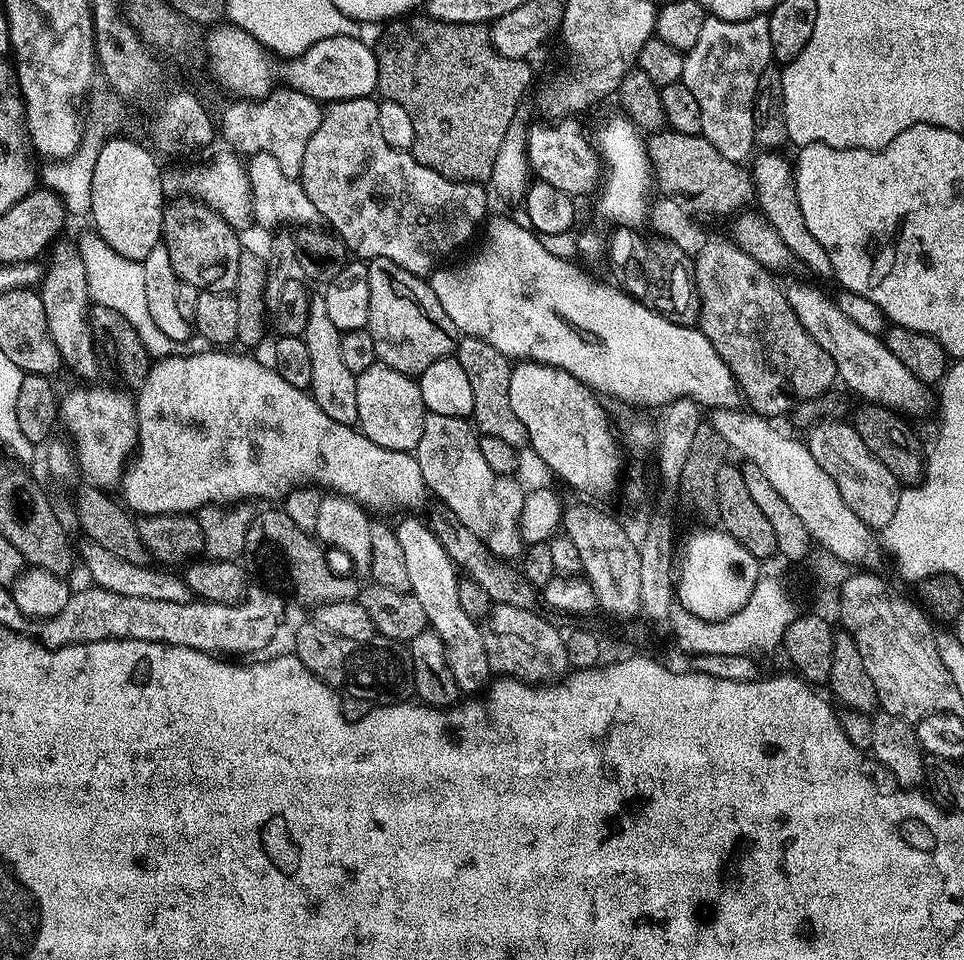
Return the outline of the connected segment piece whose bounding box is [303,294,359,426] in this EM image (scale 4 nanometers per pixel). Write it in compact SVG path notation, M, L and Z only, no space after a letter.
M316 294L312 297L310 318L306 320L306 330L303 338L306 342L306 351L310 353L312 387L310 395L318 406L322 406L322 414L334 418L334 422L342 422L353 426L359 425L357 405L357 373L349 370L342 359L341 332L326 311L326 302L323 295Z

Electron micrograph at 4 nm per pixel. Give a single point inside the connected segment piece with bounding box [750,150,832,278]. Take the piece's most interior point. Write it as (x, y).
(773, 176)

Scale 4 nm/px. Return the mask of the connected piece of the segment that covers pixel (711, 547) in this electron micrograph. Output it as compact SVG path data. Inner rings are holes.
M700 530L697 531L697 533L697 536L689 542L688 549L686 549L684 552L684 565L682 565L681 568L679 565L678 568L678 598L679 601L680 598L682 600L680 604L683 609L687 609L693 612L693 614L697 614L698 617L702 620L723 620L726 617L732 615L732 613L736 612L739 608L744 606L744 604L746 604L748 597L755 588L755 584L761 580L762 571L760 571L760 568L762 568L762 564L761 561L754 558L754 554L750 554L750 550L746 550L746 546L742 546L738 542L734 542L734 538L730 538L727 532L723 530Z

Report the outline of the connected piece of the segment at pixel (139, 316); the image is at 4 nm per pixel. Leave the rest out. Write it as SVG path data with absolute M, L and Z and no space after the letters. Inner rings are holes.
M95 230L82 233L80 240L78 239L78 247L82 254L82 266L86 266L86 286L91 303L101 304L110 310L118 310L118 314L122 314L122 318L126 318L126 322L134 326L138 338L142 340L142 346L146 346L149 357L163 358L173 355L178 345L170 338L166 338L162 330L158 330L154 317L150 315L150 310L146 306L143 263L129 262L123 260L118 254L114 254L114 250L106 246L104 239Z

